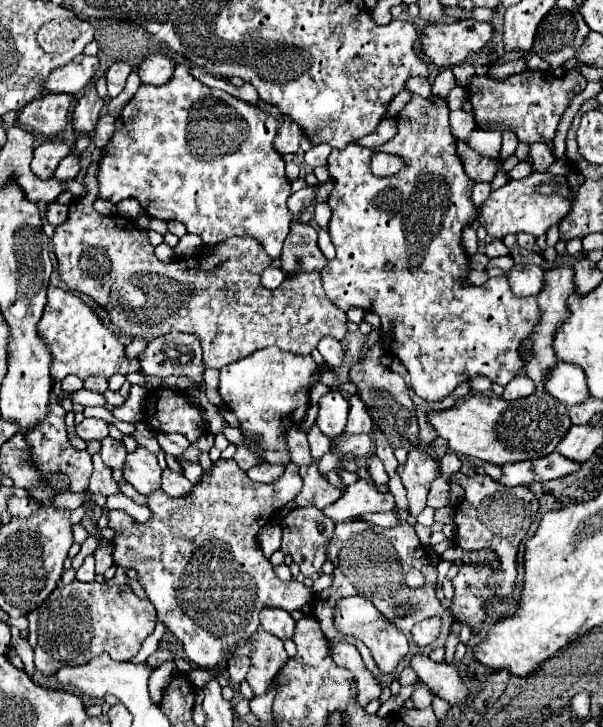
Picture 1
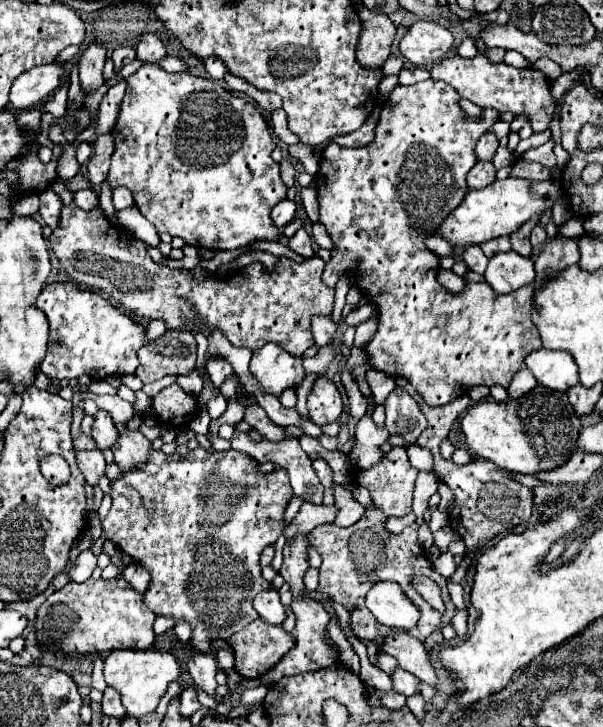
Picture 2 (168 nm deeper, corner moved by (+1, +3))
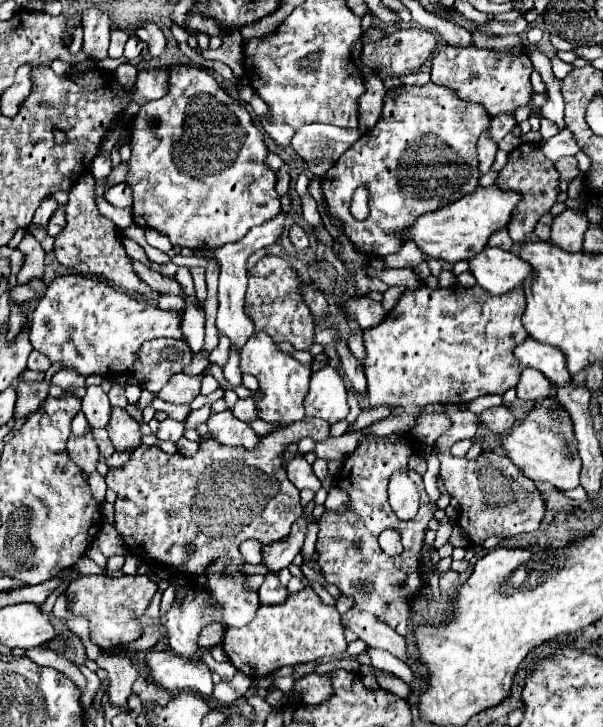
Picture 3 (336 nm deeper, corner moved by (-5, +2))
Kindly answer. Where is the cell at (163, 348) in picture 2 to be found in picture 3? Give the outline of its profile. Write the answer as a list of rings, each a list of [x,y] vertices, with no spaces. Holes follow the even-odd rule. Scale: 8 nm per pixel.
[[[154,339],[146,341],[138,349],[138,363],[134,363],[132,375],[140,387],[150,393],[158,393],[172,375],[190,365],[192,351],[186,341],[180,339]]]

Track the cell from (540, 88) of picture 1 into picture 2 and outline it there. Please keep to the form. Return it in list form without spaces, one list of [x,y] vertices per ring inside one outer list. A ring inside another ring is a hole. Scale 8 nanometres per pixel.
[[[478,54],[472,60],[460,58],[460,56],[448,56],[442,62],[438,62],[432,68],[432,78],[448,82],[462,98],[494,108],[498,112],[512,112],[512,114],[526,114],[528,124],[532,126],[533,132],[542,132],[548,128],[552,114],[554,114],[554,98],[550,94],[550,80],[544,72],[536,68],[514,68],[508,64],[492,64],[486,56]]]

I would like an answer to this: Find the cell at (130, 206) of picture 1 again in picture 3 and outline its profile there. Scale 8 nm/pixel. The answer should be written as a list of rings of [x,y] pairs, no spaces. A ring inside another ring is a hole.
[[[126,183],[122,185],[114,185],[110,189],[106,189],[104,199],[114,205],[114,207],[124,207],[124,209],[132,209],[132,191]]]

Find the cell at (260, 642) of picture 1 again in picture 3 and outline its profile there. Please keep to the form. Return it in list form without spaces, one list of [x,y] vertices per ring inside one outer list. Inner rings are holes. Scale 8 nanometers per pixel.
[[[304,587],[298,593],[290,593],[286,603],[260,605],[256,617],[246,627],[230,627],[224,633],[222,649],[234,667],[246,673],[250,679],[266,677],[280,667],[300,665],[344,653],[348,647],[344,629],[340,625],[340,613],[322,603],[312,587]]]

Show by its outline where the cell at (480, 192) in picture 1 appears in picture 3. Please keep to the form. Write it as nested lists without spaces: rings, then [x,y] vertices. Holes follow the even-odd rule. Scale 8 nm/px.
[[[484,131],[478,139],[478,161],[480,161],[480,173],[488,173],[490,165],[494,161],[494,155],[498,151],[498,145],[490,139],[490,133]]]

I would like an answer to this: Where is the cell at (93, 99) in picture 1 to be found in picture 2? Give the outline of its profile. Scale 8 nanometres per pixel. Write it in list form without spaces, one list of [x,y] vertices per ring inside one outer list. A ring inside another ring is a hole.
[[[90,44],[82,52],[82,60],[78,64],[78,70],[80,70],[80,86],[82,86],[84,94],[92,94],[94,90],[98,90],[104,84],[104,78],[102,78],[104,62],[106,62],[104,46]]]

